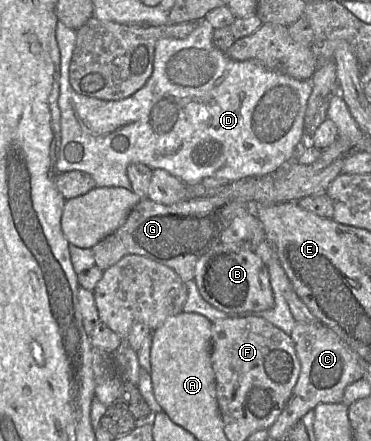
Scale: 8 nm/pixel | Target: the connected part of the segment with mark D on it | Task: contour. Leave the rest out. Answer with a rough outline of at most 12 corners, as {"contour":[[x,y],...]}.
{"contour":[[202,19],[130,97],[78,94],[58,20],[56,172],[131,190],[291,161],[311,81],[231,59]]}

